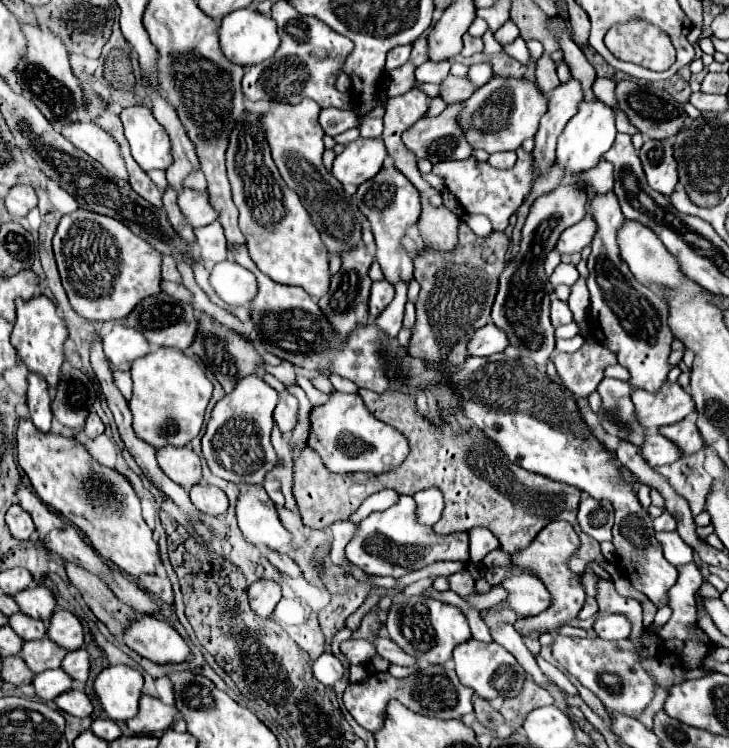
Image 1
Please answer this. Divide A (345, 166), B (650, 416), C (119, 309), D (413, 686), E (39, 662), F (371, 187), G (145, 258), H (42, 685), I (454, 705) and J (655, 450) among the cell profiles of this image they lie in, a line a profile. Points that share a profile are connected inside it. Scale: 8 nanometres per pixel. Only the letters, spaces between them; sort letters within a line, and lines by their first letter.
A
B
C G
D I
E
F
H
J

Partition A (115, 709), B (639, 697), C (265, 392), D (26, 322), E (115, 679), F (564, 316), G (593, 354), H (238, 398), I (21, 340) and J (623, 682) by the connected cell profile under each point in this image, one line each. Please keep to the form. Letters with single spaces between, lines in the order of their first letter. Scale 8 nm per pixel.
A E
B J
C H
D I
F
G

